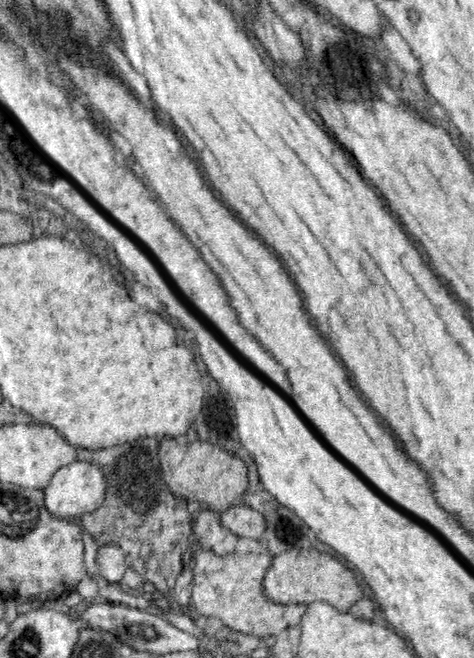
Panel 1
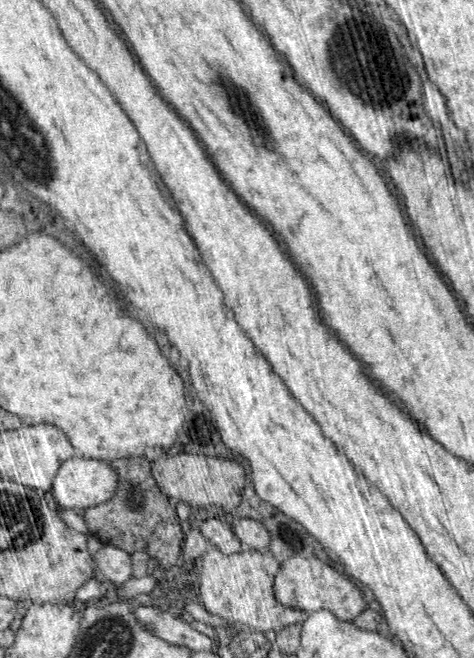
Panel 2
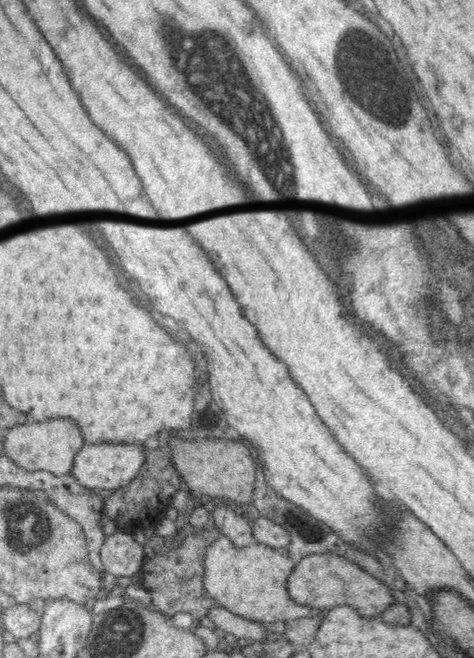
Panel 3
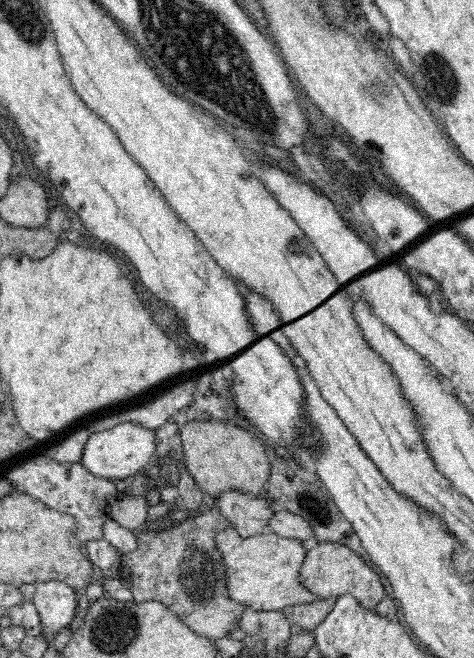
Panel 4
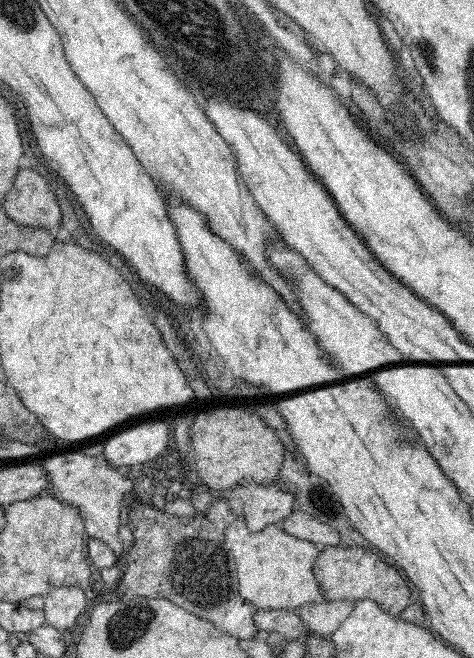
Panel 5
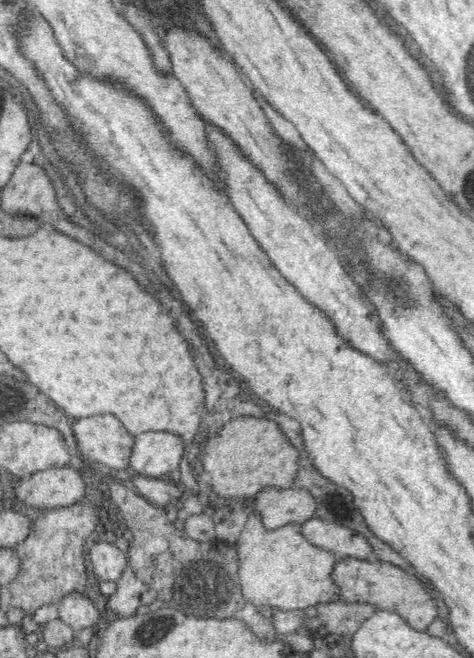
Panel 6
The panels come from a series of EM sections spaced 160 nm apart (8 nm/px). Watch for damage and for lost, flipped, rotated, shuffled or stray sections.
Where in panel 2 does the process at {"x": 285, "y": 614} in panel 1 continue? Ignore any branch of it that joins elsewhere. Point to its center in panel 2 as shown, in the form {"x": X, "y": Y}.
{"x": 241, "y": 589}

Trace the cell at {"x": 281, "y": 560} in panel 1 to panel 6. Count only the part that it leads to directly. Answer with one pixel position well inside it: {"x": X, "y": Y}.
{"x": 379, "y": 584}

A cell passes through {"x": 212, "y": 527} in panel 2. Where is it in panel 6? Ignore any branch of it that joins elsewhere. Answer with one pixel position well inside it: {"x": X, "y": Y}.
{"x": 280, "y": 507}

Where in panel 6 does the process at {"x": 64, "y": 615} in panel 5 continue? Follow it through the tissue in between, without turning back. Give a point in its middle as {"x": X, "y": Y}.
{"x": 77, "y": 613}

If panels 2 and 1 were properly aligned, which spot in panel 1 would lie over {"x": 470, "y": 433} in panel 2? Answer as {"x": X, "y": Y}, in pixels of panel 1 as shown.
{"x": 467, "y": 450}

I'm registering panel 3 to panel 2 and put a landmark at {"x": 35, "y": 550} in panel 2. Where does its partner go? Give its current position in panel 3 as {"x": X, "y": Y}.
{"x": 41, "y": 548}

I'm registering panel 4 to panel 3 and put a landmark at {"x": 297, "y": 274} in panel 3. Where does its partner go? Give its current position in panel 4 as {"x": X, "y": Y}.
{"x": 306, "y": 284}

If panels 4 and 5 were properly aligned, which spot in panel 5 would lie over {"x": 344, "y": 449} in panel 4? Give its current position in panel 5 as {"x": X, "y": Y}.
{"x": 347, "y": 446}

